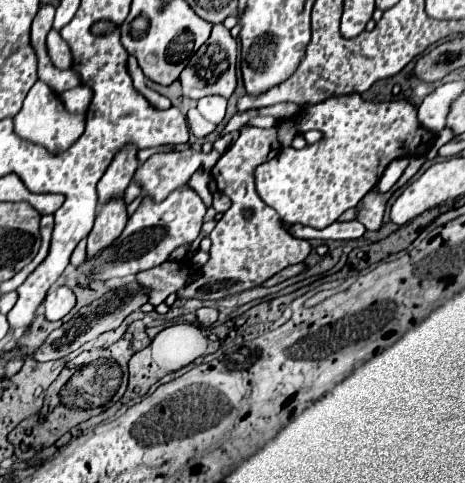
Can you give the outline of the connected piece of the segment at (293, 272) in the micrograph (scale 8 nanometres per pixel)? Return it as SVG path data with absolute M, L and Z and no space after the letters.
M303 264L287 266L287 268L285 268L285 270L281 270L279 274L275 274L275 278L269 278L269 280L265 280L265 282L263 282L263 286L275 286L275 284L279 284L279 282L283 282L283 280L291 278L291 276L297 276L297 274L301 274L303 270L305 270L305 266L303 266Z

